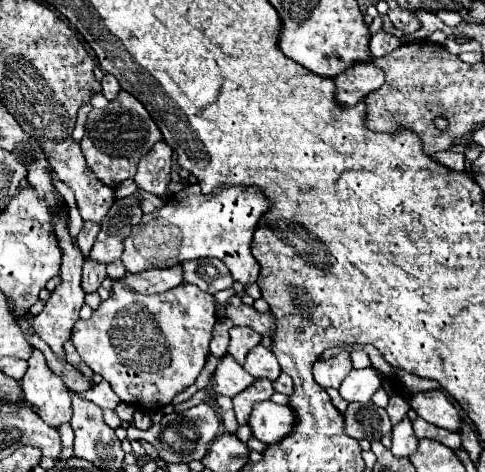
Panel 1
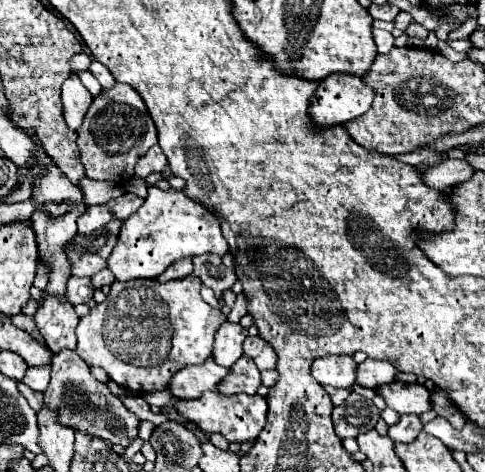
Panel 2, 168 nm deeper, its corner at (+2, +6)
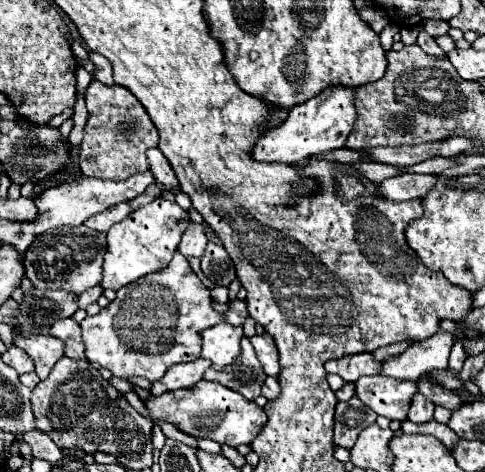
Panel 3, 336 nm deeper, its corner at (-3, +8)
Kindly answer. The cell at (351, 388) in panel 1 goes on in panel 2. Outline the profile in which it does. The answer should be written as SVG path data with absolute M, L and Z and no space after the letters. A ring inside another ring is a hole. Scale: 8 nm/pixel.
M364 360L362 364L358 364L358 372L356 372L356 382L360 382L362 386L368 388L376 388L380 384L390 384L396 380L398 370L388 362L388 360Z

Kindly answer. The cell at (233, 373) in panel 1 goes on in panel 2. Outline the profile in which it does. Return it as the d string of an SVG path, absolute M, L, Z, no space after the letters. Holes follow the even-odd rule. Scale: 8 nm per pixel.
M208 358L204 364L186 366L174 374L170 380L168 392L174 398L198 398L206 390L218 390L218 382L228 374L228 368L222 368Z

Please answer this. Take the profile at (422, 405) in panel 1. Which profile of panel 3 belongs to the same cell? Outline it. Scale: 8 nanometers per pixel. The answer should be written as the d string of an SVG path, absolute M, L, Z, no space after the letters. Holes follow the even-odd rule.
M383 374L363 376L355 382L355 394L363 400L363 404L389 420L405 420L417 392L417 382L395 380Z

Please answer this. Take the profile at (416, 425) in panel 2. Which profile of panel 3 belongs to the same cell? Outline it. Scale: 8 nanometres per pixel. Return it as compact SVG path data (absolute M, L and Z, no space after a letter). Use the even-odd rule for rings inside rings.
M415 396L415 400L411 402L409 408L409 420L415 424L427 424L433 420L433 408L435 404L431 400L427 400L425 396Z

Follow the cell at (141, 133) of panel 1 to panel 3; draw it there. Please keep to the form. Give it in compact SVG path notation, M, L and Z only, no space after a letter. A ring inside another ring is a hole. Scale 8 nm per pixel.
M93 80L87 88L87 110L89 118L83 132L83 142L79 146L81 160L79 168L89 178L101 180L127 180L133 174L145 172L149 168L145 150L159 144L157 128L151 122L149 114L141 106L141 102L119 84L105 86L99 80ZM109 146L109 148L105 148ZM117 150L117 152L115 152Z

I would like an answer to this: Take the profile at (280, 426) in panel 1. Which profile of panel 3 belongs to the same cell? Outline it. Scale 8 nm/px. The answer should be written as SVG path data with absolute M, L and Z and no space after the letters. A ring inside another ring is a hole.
M201 380L199 384L195 384L195 388L167 392L163 396L151 396L149 402L145 404L153 418L171 422L185 434L191 434L197 438L211 438L219 444L229 444L229 446L251 444L267 422L265 410L257 406L253 400L239 396L239 392L219 382L207 382L207 380Z

